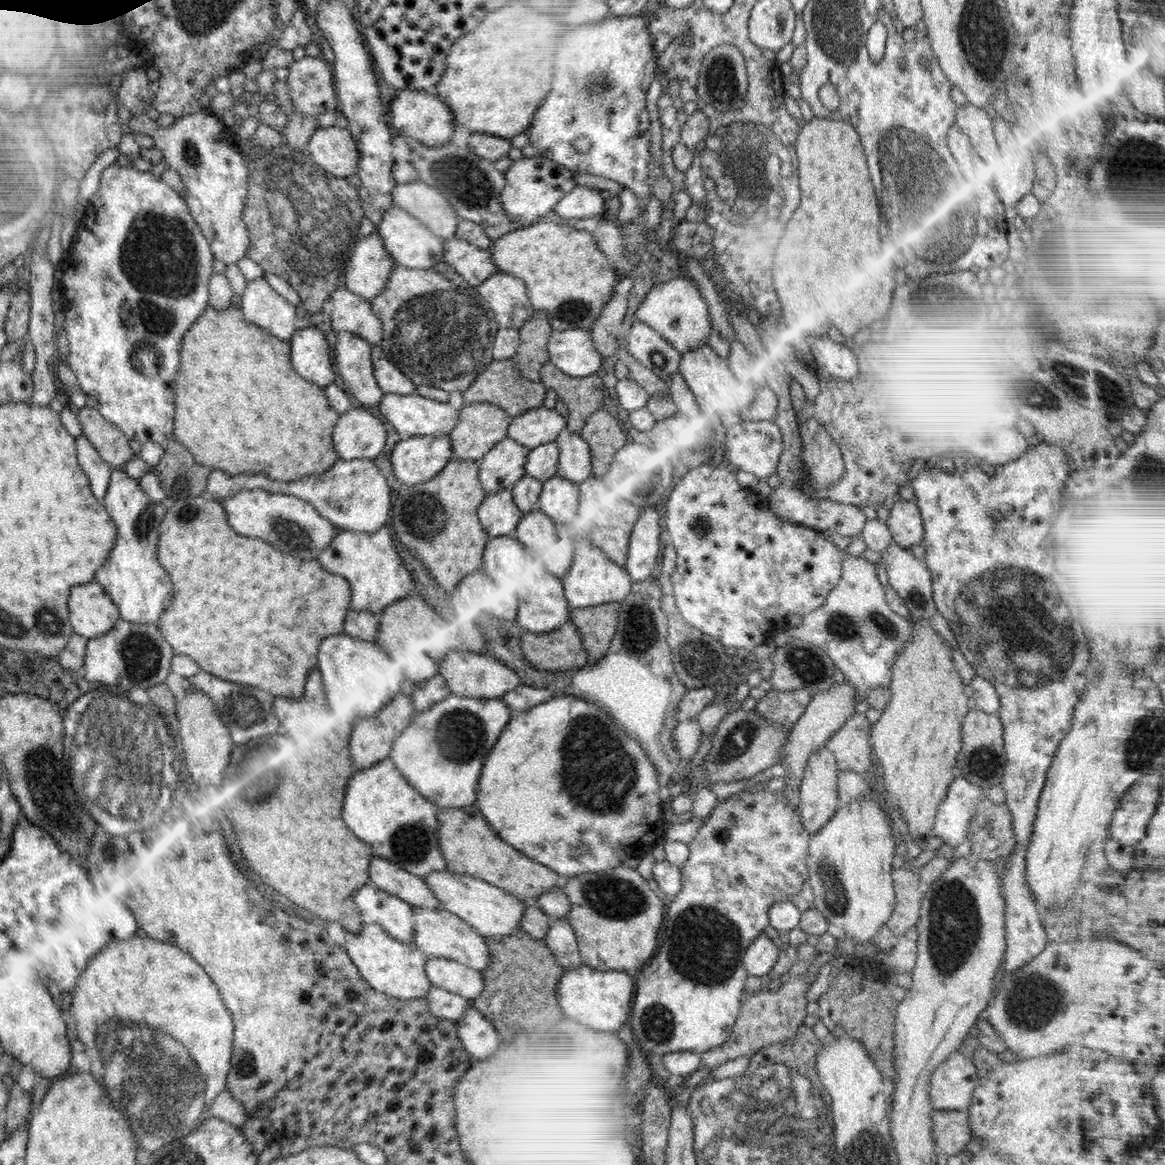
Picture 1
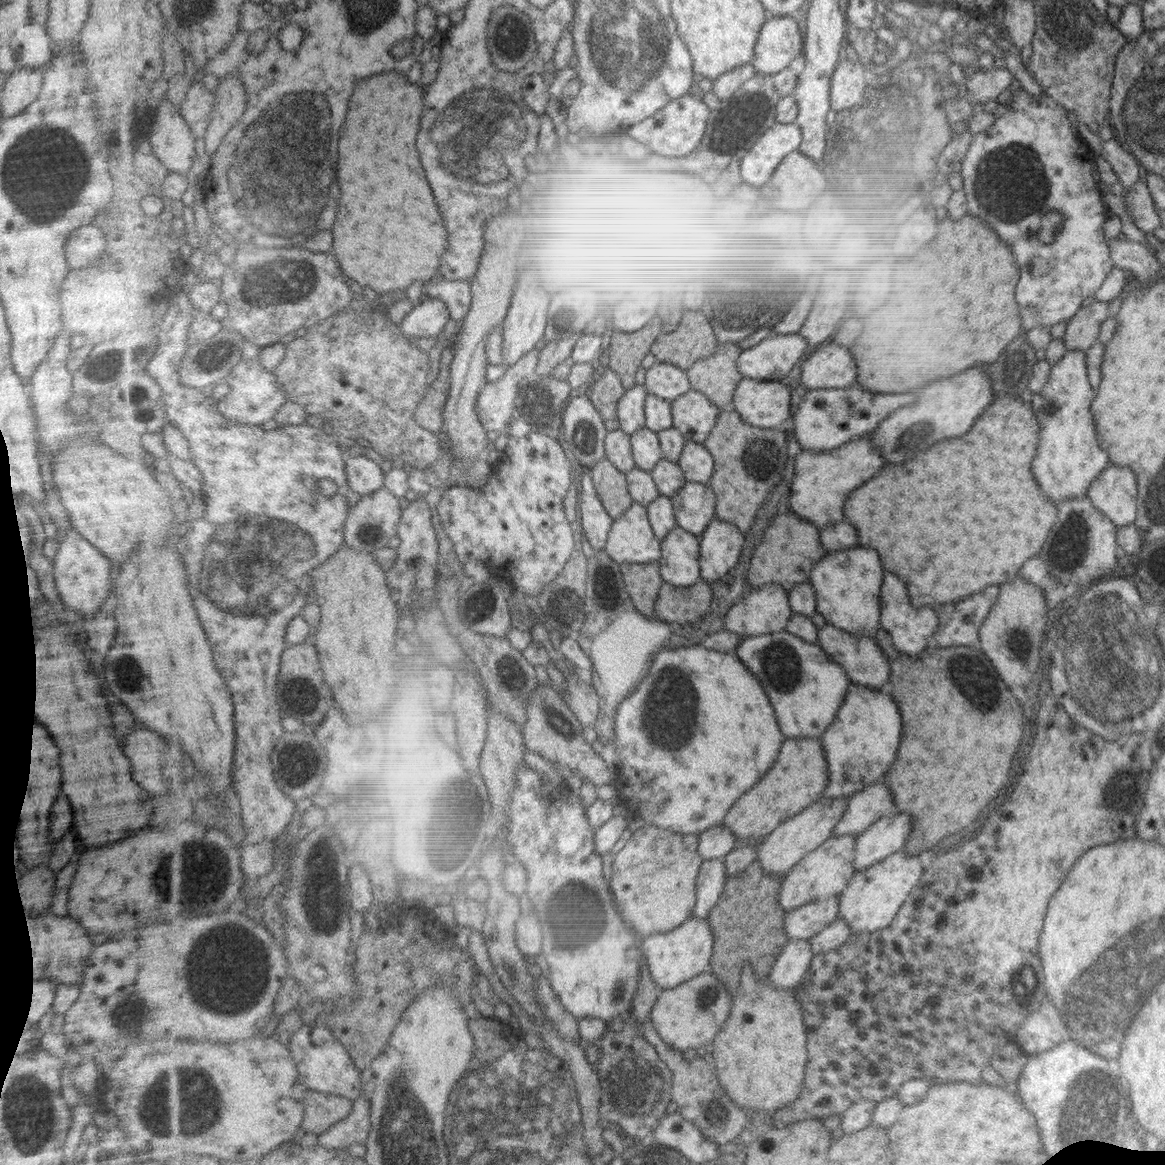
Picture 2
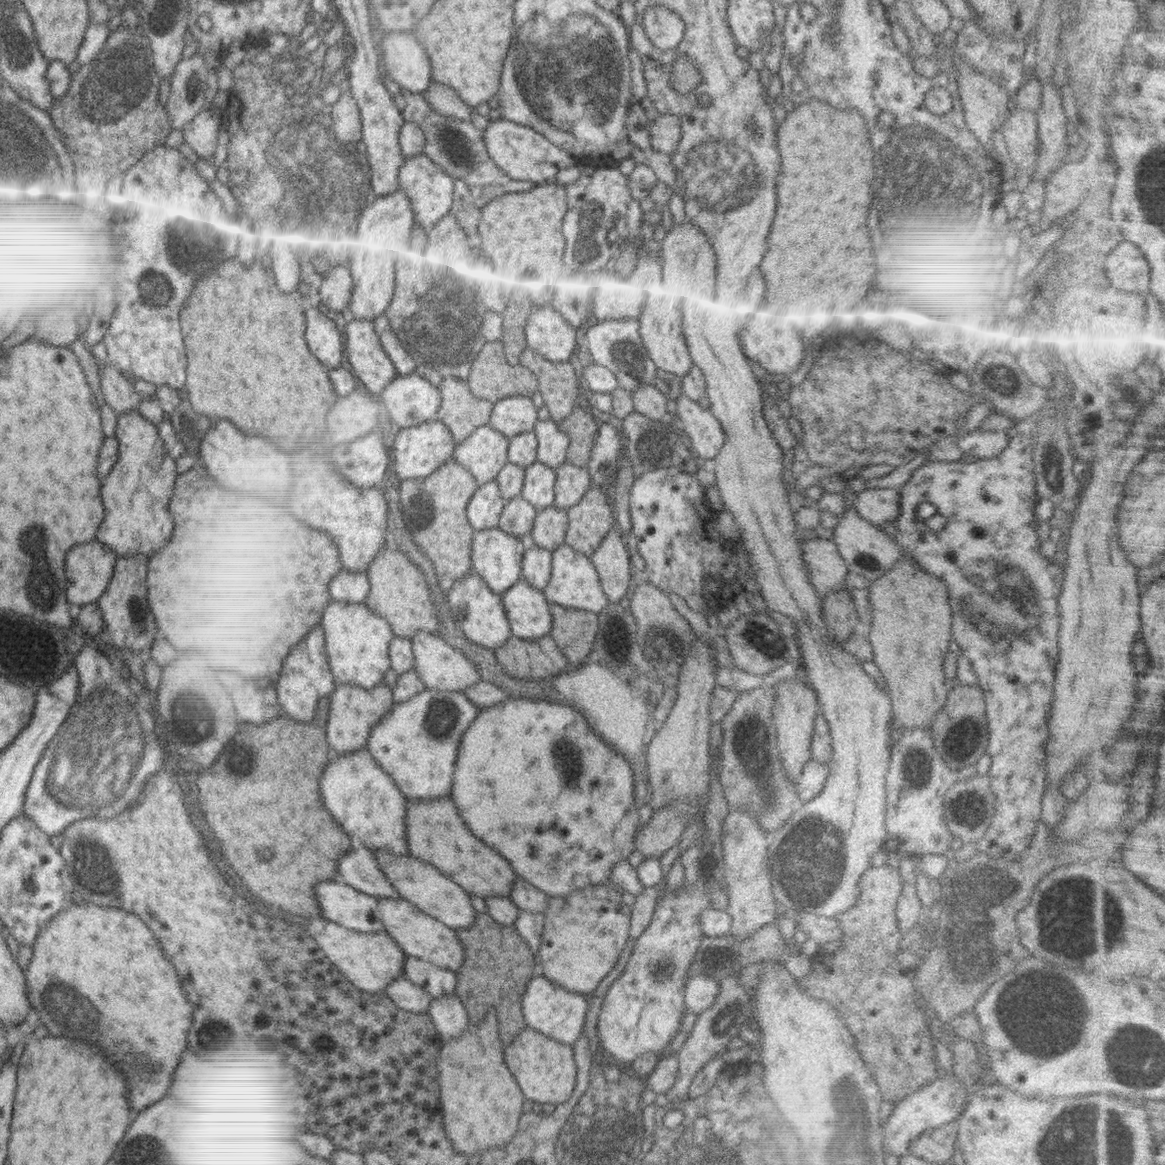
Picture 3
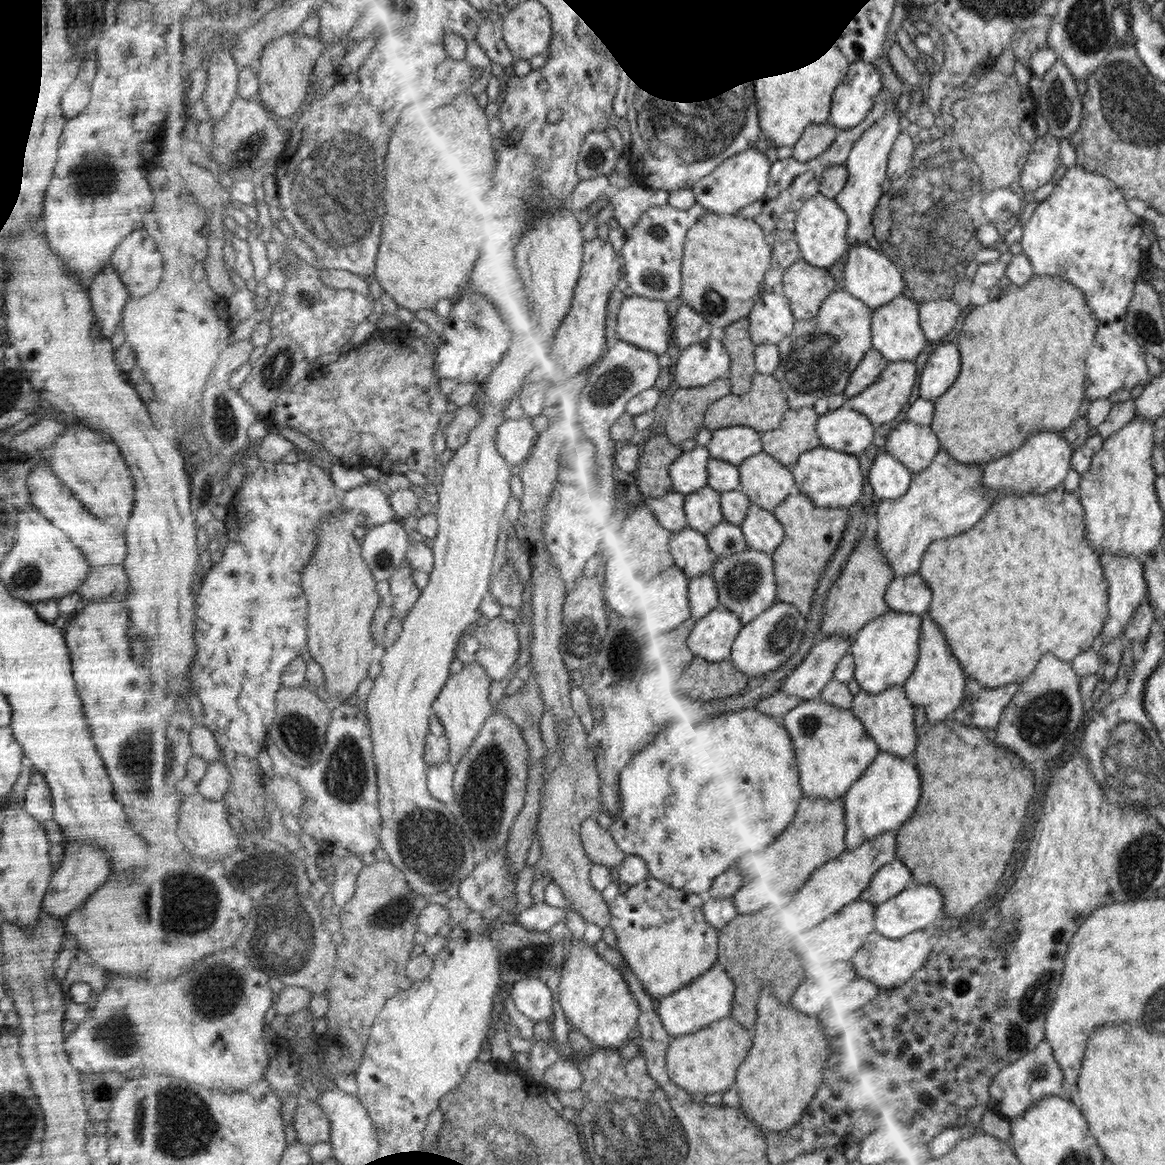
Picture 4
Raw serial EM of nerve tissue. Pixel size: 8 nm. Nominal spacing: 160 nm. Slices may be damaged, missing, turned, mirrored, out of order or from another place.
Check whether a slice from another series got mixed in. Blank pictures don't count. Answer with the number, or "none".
none

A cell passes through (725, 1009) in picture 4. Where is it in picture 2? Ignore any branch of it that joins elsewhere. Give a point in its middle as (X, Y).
(673, 958)

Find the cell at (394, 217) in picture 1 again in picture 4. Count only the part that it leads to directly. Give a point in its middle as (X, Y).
(869, 277)

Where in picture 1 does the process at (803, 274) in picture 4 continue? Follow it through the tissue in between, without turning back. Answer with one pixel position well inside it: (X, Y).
(475, 265)

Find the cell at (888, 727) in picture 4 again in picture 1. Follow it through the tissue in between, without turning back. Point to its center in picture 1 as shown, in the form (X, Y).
(372, 739)

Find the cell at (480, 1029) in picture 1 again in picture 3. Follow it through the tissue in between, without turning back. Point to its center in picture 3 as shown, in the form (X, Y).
(449, 1014)

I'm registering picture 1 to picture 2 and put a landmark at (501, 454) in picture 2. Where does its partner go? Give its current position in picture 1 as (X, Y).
(746, 491)

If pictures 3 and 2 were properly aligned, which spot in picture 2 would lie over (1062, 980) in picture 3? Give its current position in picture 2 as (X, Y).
(211, 937)

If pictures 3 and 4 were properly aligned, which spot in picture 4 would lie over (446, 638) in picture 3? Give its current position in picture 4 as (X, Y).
(794, 655)

